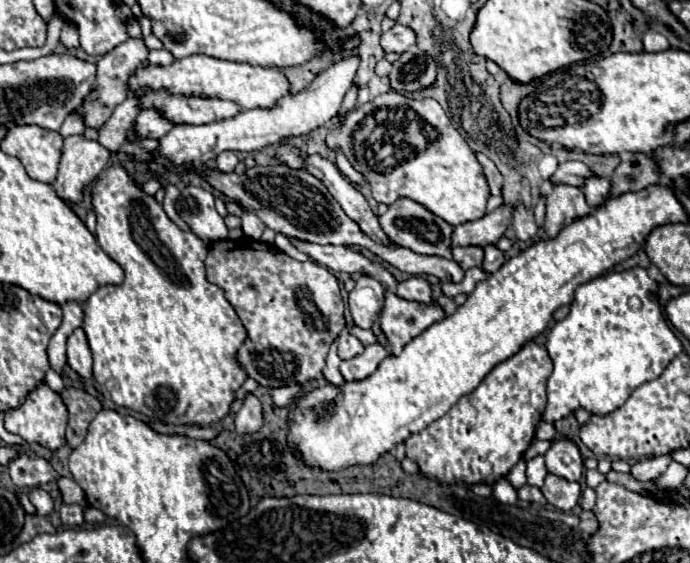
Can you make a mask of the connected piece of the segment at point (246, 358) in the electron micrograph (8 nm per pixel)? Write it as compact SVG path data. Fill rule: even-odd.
M217 241L209 247L205 267L207 281L223 289L225 299L233 305L247 329L247 341L239 349L239 363L245 367L249 377L253 377L259 385L273 389L285 385L305 385L321 375L329 345L345 327L345 303L341 299L341 287L323 265L315 261L295 261L263 243L261 249L255 251L245 249L239 243Z

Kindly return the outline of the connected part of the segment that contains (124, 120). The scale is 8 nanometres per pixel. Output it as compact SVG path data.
M129 95L119 107L115 107L113 115L101 125L101 129L97 131L97 143L101 143L109 151L117 151L129 139L129 129L133 127L137 113L137 99Z

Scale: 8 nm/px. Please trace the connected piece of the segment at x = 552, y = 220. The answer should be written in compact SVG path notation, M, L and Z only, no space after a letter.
M557 183L551 185L551 193L545 195L545 205L547 205L547 215L545 215L545 231L547 237L555 237L559 229L567 226L573 219L589 215L593 209L587 205L585 195L581 189Z

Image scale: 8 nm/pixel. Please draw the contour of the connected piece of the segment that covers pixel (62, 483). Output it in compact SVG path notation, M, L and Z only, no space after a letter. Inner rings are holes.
M61 477L57 481L59 485L59 491L63 495L63 503L77 503L77 505L85 505L85 495L83 495L83 489L73 481L73 479L67 479L67 477Z

